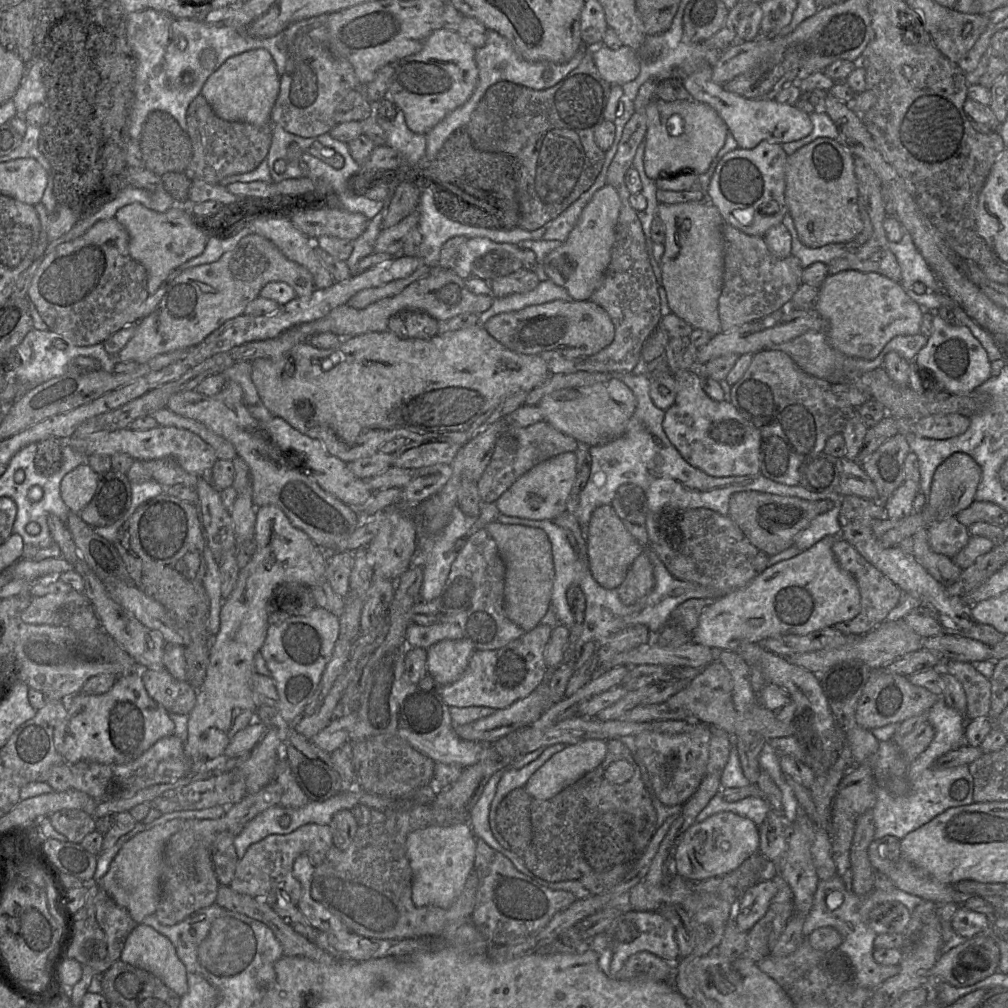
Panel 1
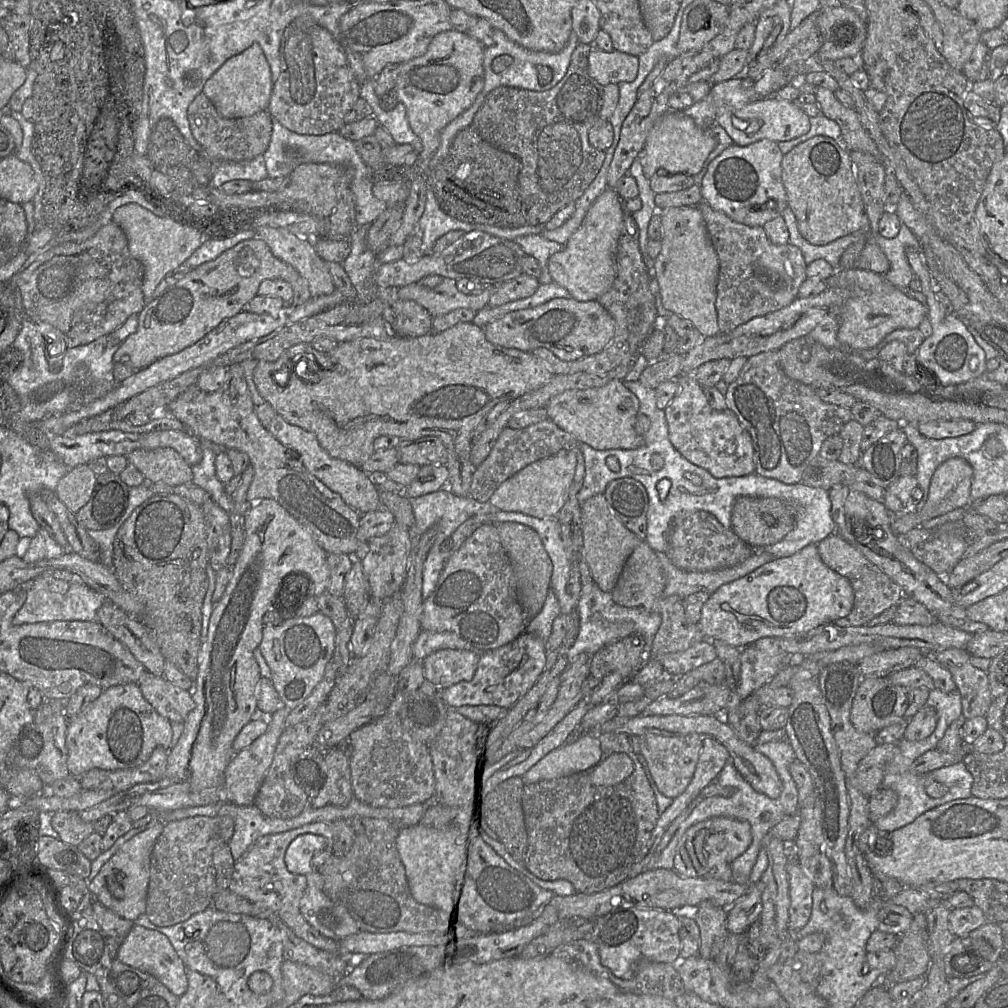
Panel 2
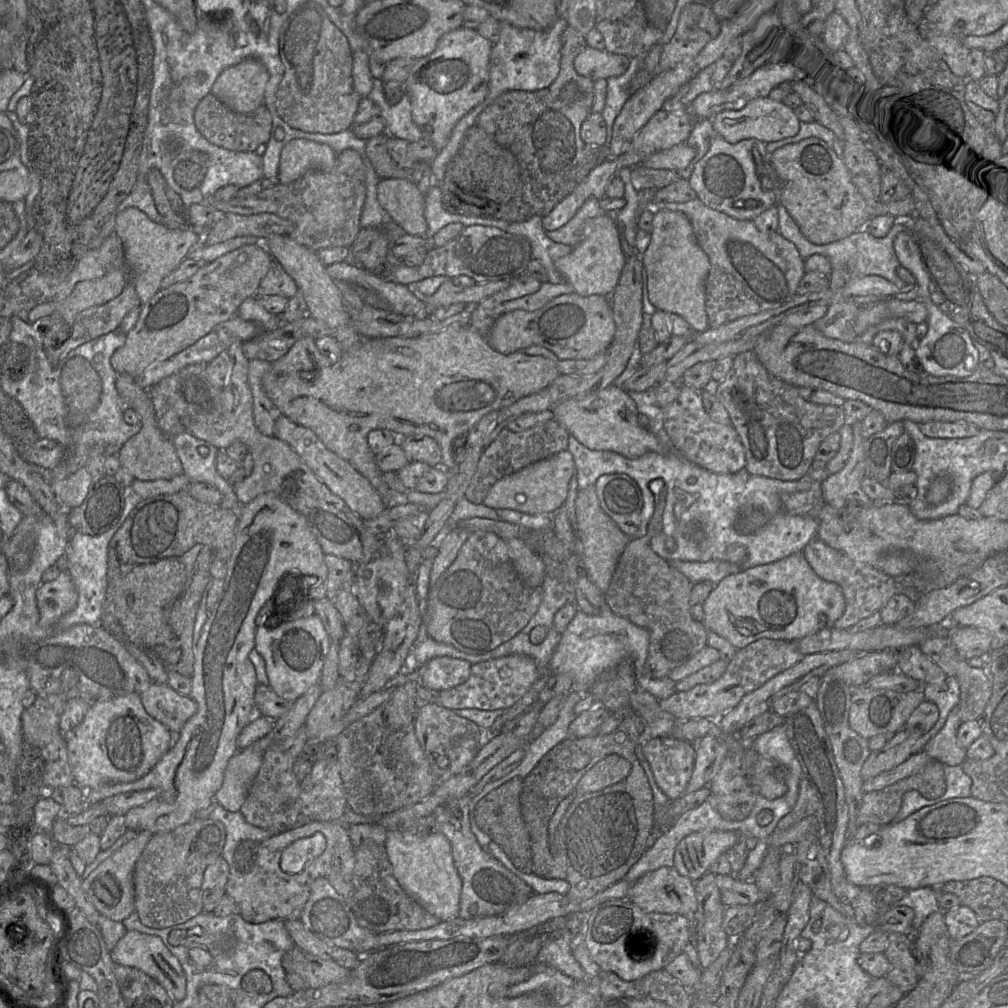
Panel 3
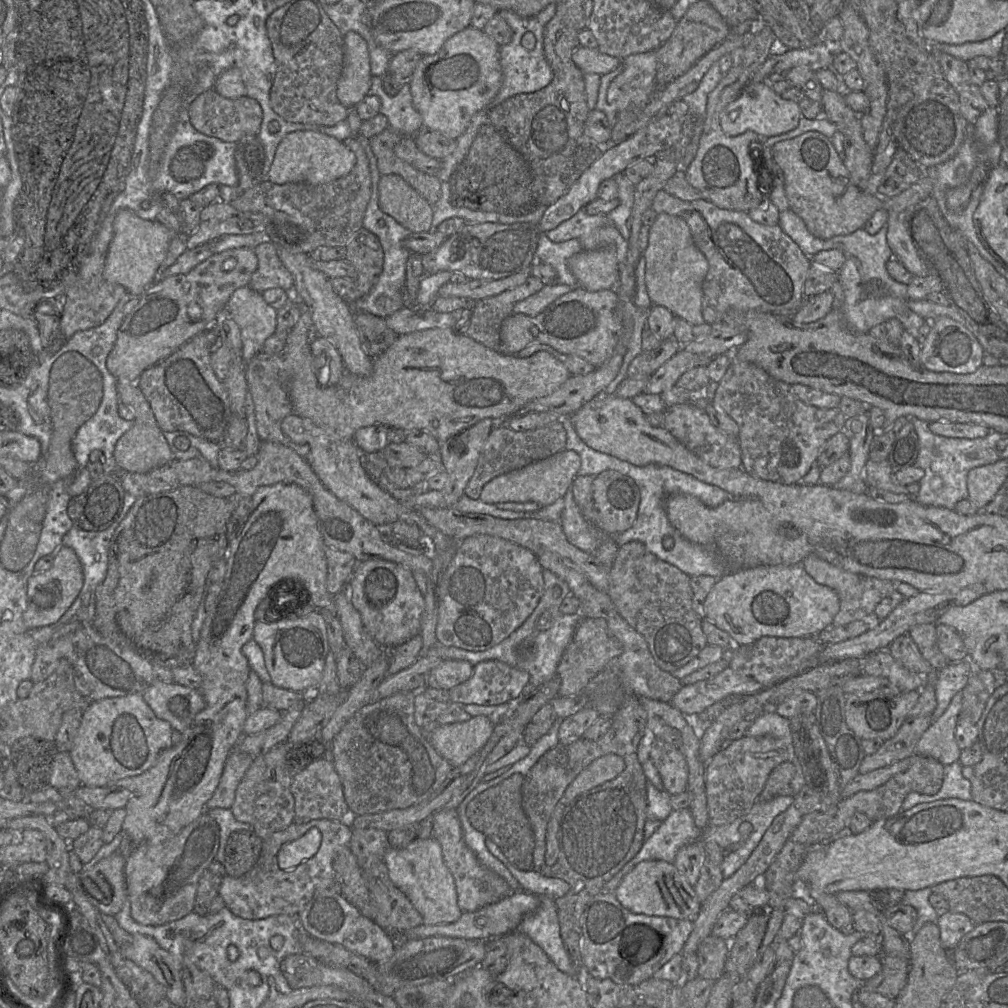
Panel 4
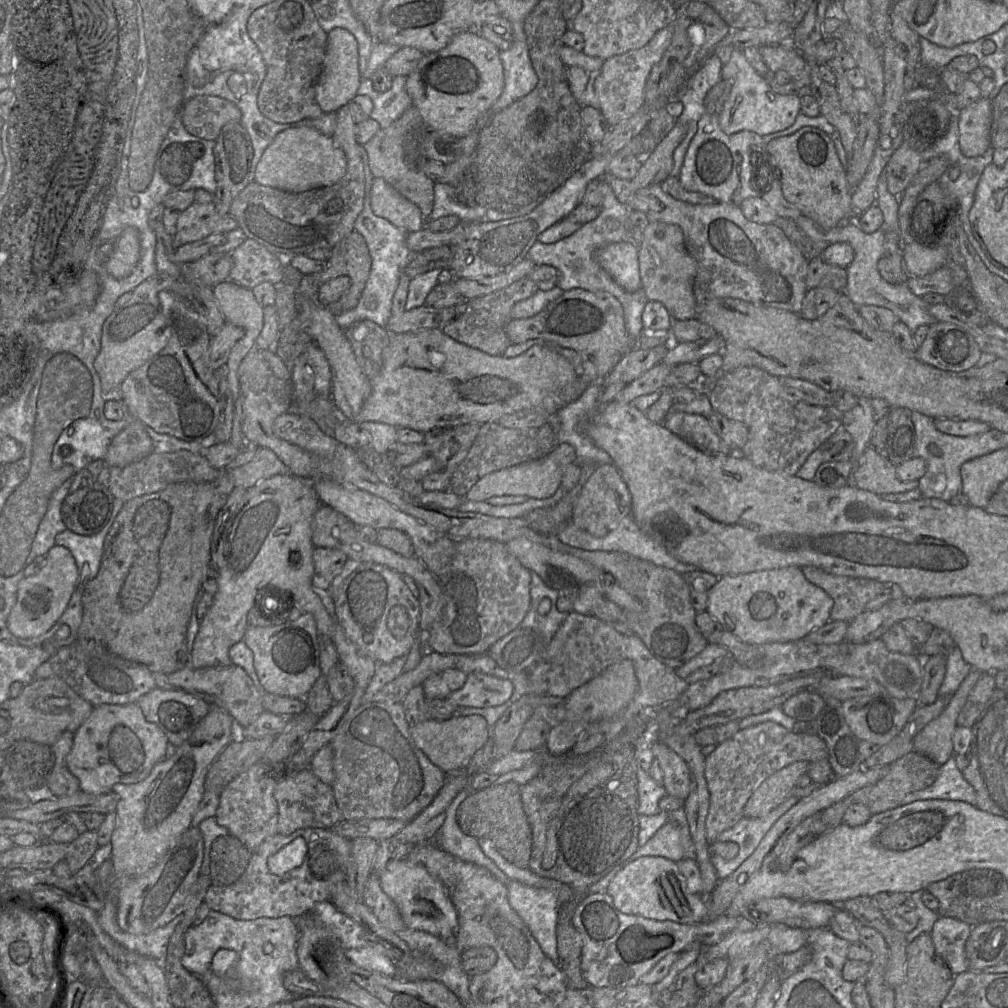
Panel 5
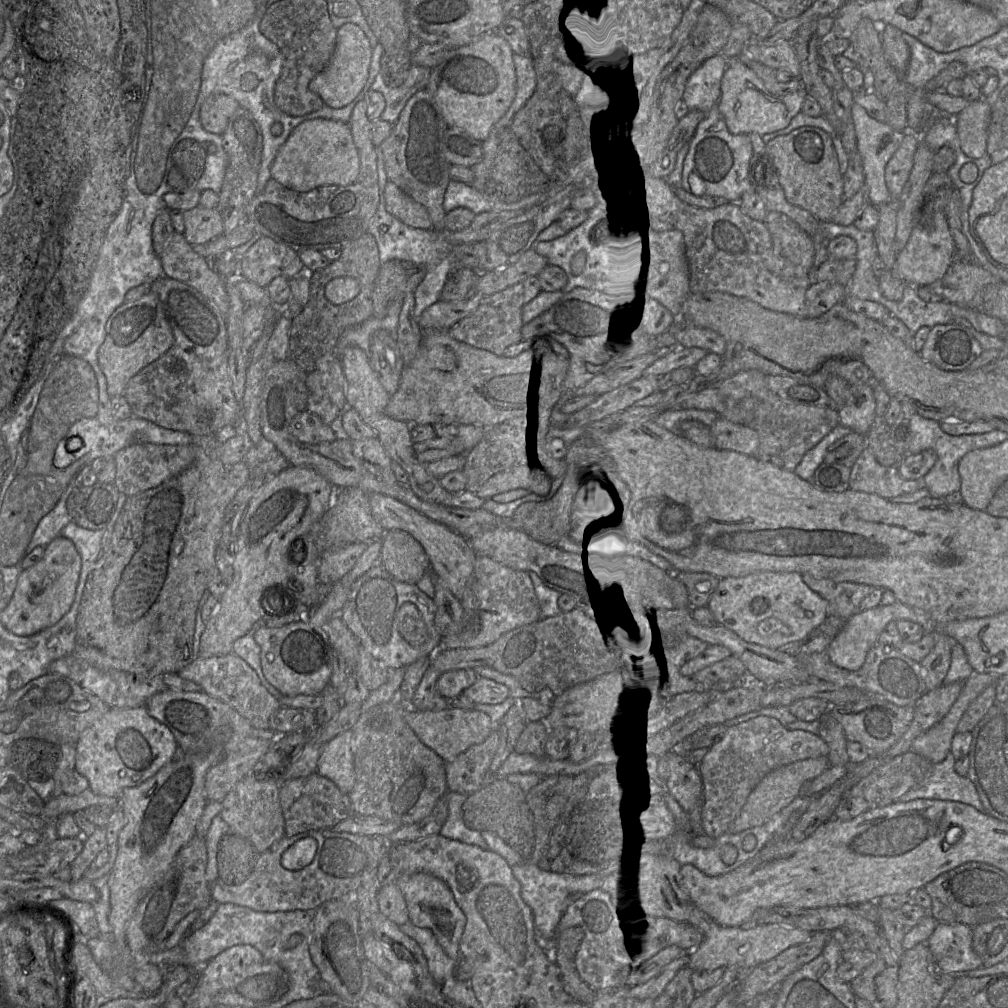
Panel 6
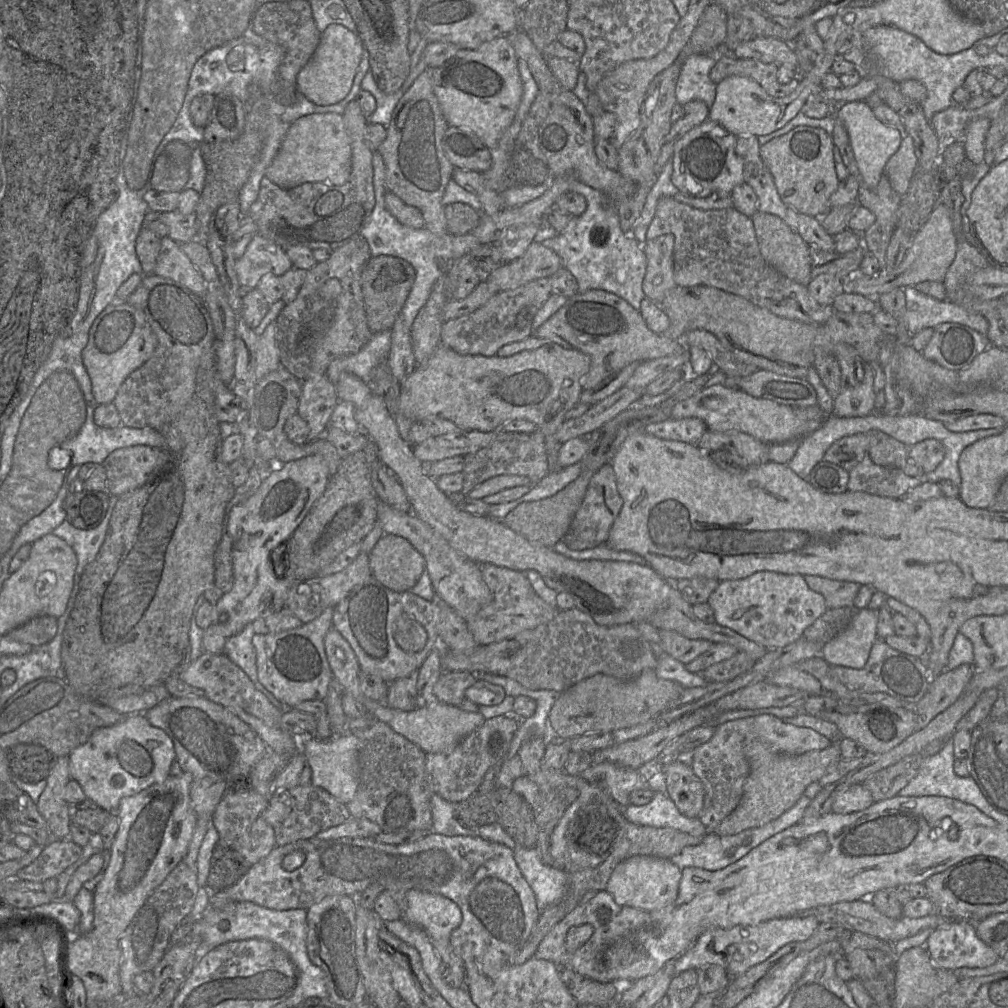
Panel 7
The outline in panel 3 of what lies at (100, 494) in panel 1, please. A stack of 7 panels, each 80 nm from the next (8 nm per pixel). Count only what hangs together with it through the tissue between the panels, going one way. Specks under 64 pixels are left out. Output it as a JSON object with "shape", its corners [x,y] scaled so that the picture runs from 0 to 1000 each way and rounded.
{"shape":[[[111,471],[92,476],[82,499],[67,506],[71,528],[98,531],[113,522],[124,502],[124,482]]]}

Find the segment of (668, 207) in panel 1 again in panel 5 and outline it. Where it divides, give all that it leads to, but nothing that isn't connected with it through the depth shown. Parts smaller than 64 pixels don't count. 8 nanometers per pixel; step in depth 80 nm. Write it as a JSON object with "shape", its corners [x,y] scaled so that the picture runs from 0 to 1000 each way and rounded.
{"shape":[[[646,220],[641,225],[640,243],[635,246],[634,265],[637,286],[643,299],[657,301],[670,318],[691,315],[689,276],[692,263],[683,248],[677,225],[669,220]]]}

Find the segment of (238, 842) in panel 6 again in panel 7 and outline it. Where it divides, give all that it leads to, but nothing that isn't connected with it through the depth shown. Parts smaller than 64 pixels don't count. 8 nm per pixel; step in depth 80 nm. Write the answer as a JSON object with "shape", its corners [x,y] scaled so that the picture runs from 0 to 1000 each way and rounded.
{"shape":[[[216,834],[210,846],[204,881],[208,885],[218,885],[234,877],[246,861],[245,856],[234,844]]]}

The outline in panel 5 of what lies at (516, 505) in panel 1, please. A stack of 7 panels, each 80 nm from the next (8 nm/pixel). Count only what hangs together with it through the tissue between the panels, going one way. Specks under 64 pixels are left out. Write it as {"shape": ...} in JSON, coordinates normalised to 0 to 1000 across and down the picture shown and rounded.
{"shape":[[[563,439],[556,440],[542,453],[501,465],[489,472],[475,487],[480,496],[497,492],[524,492],[529,495],[545,494],[552,489],[557,481],[560,463],[572,459],[572,450],[569,443]]]}

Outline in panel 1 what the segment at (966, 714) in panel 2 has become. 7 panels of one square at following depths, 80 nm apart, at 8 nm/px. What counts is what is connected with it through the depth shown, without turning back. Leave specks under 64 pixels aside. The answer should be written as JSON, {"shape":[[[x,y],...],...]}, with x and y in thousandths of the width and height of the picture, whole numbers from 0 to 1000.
{"shape":[[[938,655],[934,664],[945,670],[955,681],[959,700],[957,711],[965,714],[980,711],[983,703],[983,677],[967,665],[962,657]]]}

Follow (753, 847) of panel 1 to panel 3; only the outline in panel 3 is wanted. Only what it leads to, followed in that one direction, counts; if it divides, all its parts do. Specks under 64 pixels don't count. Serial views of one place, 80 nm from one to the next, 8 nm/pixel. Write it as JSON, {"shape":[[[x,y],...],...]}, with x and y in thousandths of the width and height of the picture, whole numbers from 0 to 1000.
{"shape":[[[698,823],[686,826],[673,836],[669,860],[675,868],[689,876],[731,834],[732,827],[728,824]]]}

